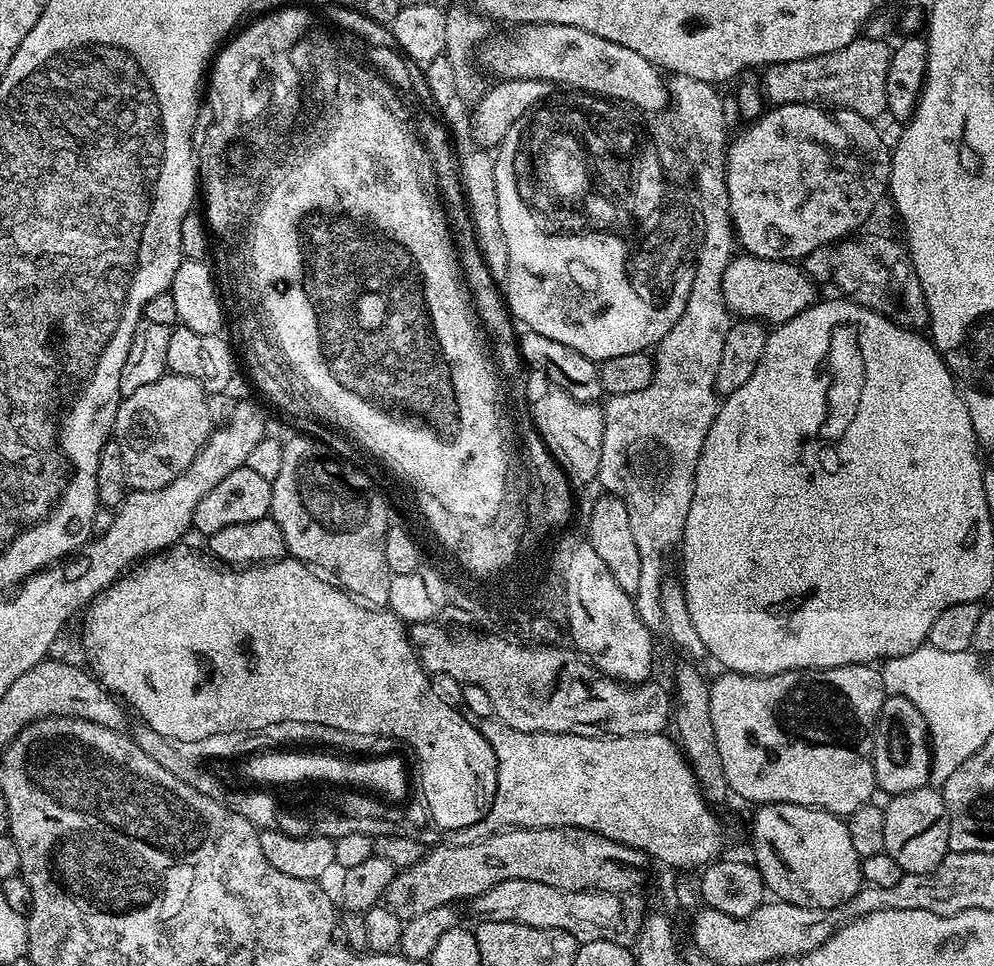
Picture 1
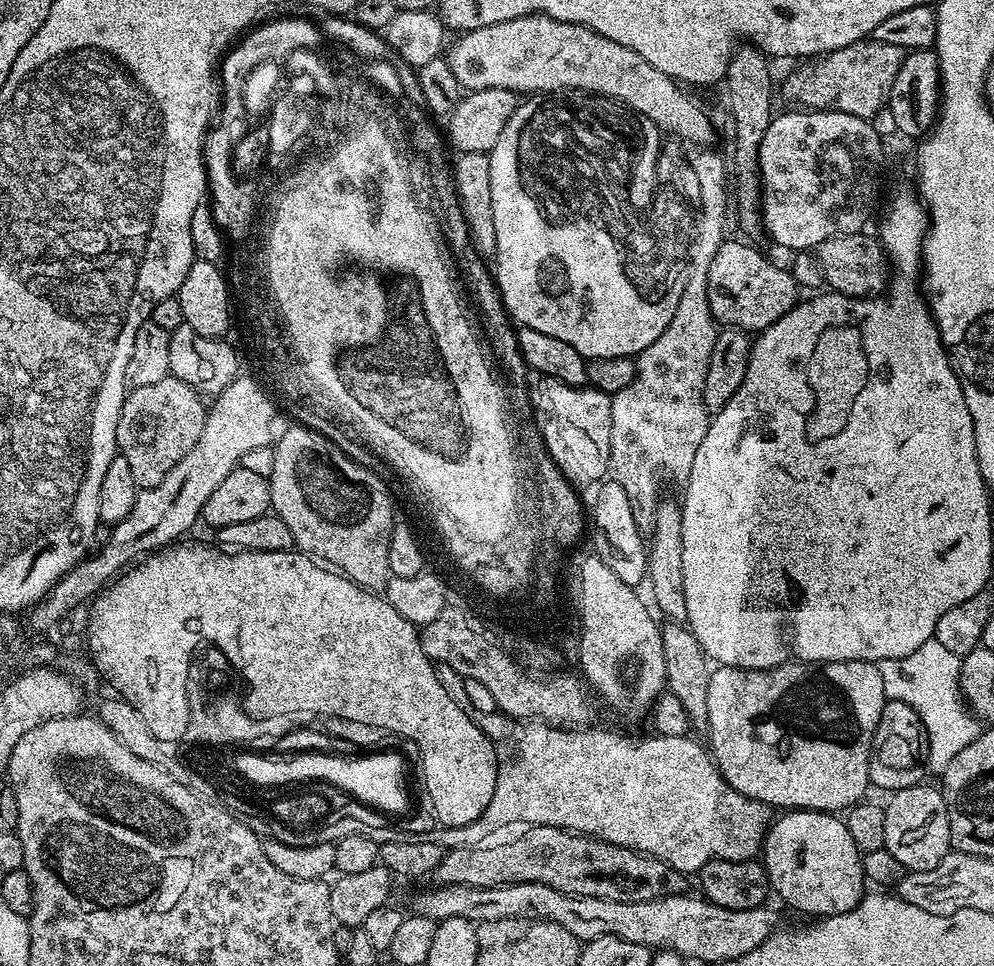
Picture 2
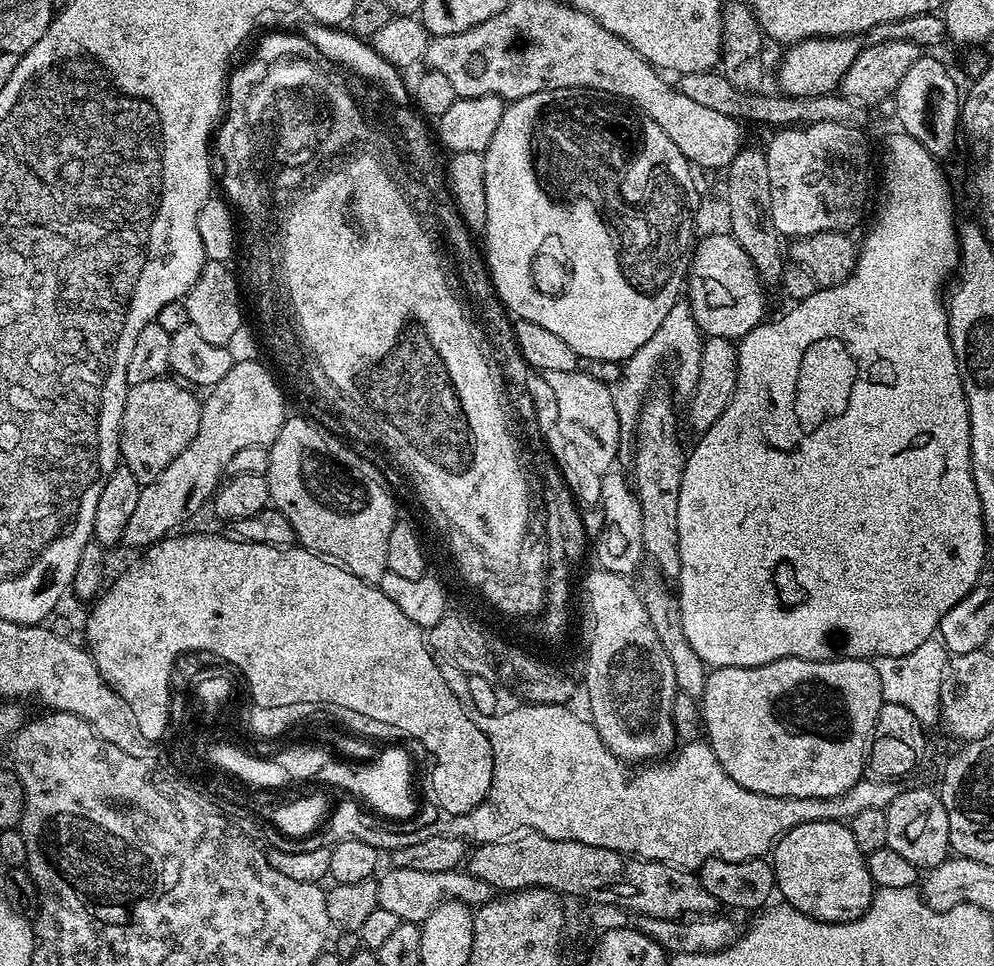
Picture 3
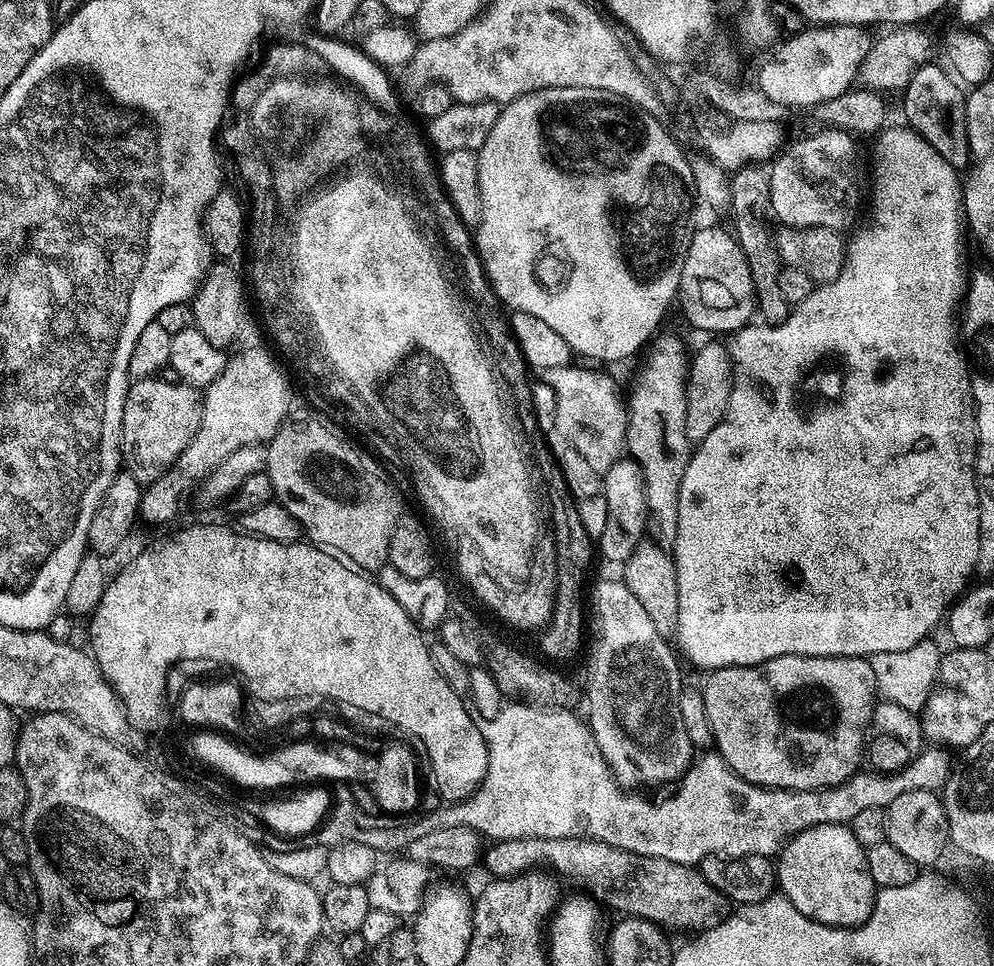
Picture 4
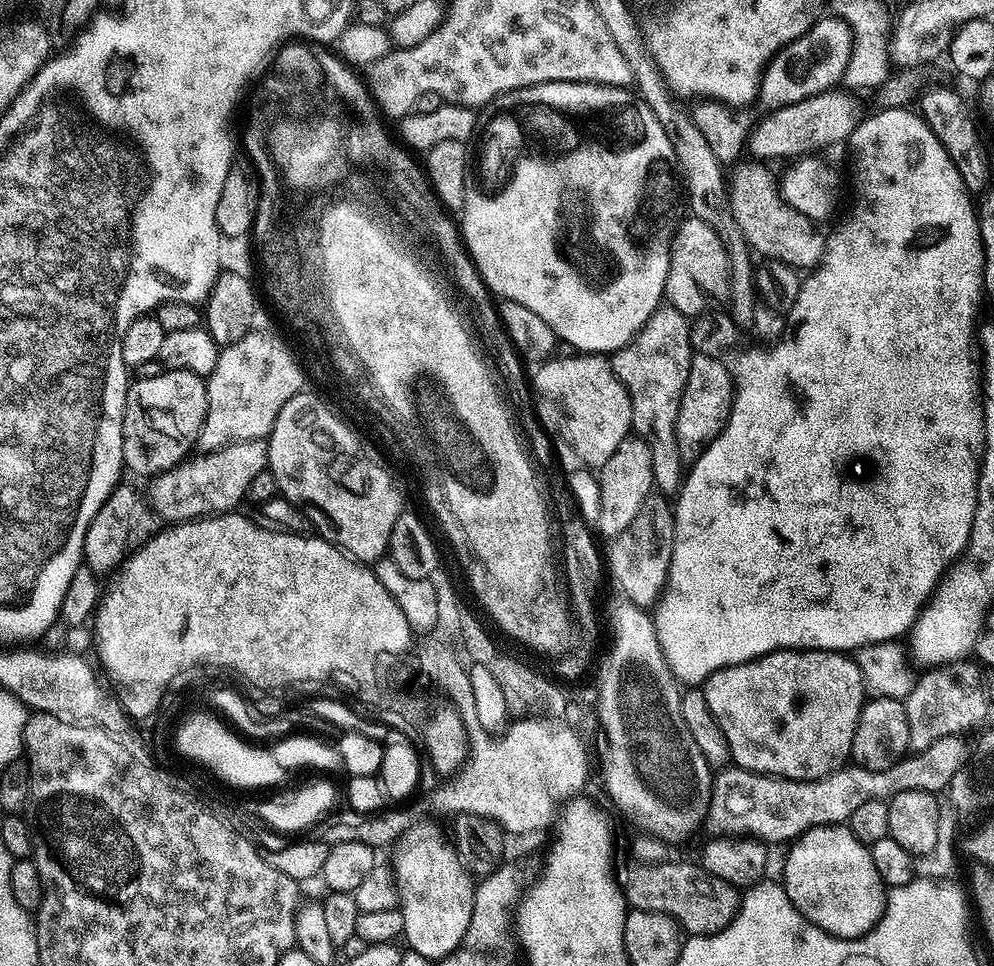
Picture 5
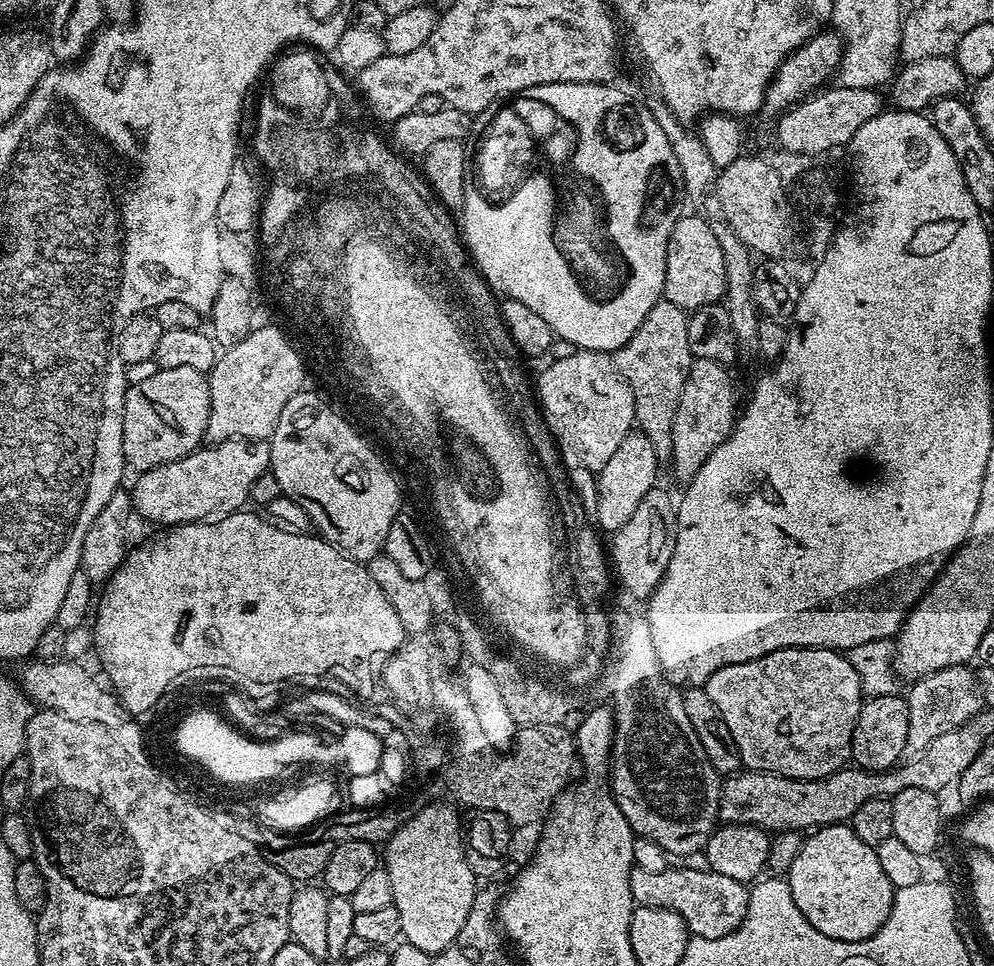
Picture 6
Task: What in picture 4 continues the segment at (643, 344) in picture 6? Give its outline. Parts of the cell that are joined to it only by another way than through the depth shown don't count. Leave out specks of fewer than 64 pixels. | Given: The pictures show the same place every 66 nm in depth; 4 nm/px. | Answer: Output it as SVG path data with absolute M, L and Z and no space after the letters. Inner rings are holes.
M657 334L652 337L643 356L644 361L632 384L632 393L626 396L628 425L624 443L627 455L636 460L642 470L647 515L668 542L672 542L675 541L678 526L678 494L682 490L682 474L686 474L686 466L694 451L693 441L686 434L686 386L690 352L684 349L678 337Z

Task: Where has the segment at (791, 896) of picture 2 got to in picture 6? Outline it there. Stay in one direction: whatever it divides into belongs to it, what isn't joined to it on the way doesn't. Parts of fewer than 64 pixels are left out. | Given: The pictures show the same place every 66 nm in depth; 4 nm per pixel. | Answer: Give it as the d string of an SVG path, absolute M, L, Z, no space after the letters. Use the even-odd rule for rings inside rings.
M847 823L820 826L792 860L786 879L798 910L822 934L835 940L869 940L886 922L894 889L871 848Z

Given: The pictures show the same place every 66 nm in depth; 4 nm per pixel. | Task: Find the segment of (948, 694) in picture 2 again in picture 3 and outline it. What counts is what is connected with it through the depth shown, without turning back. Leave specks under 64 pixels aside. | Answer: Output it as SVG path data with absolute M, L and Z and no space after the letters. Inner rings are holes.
M933 638L922 642L918 650L910 650L910 654L905 656L877 656L874 663L878 670L878 682L882 682L882 694L885 701L898 706L906 706L914 718L918 718L925 726L934 725L940 718L940 681L946 667L946 649L939 639Z

